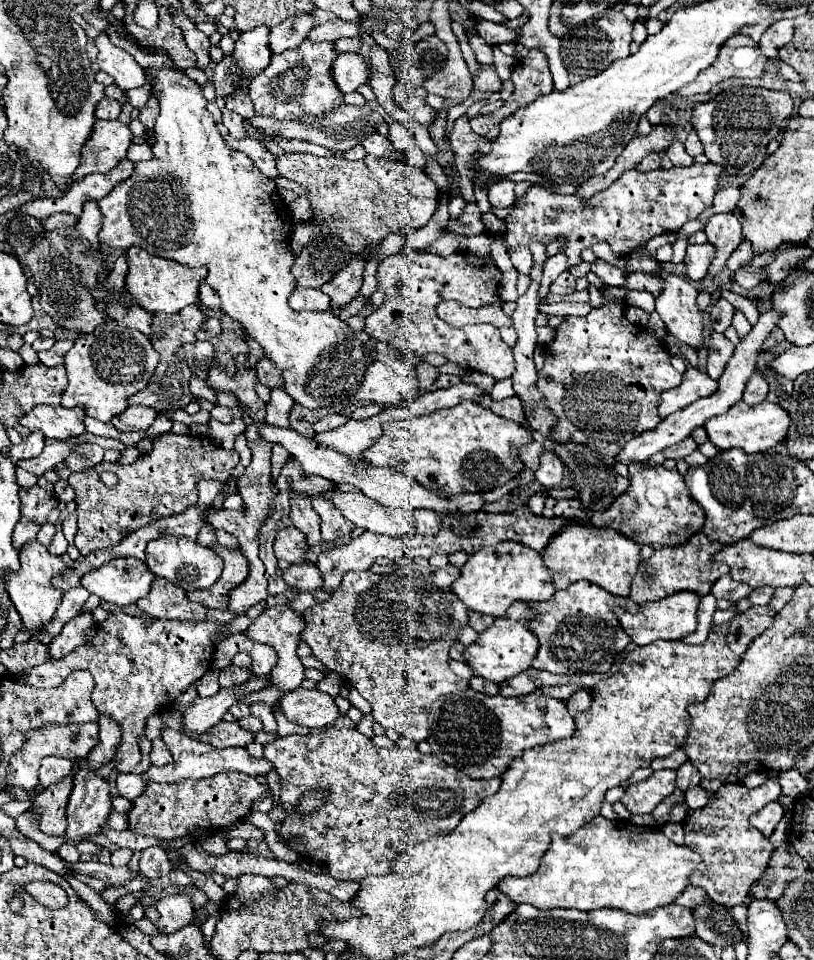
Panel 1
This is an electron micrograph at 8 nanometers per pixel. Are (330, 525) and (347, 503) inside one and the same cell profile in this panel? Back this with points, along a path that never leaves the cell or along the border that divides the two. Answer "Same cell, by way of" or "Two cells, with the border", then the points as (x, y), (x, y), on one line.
Two cells, with the border (321, 494), (325, 500), (334, 504), (334, 507), (337, 507), (338, 511), (341, 511), (341, 514), (350, 523), (355, 524), (356, 527)

